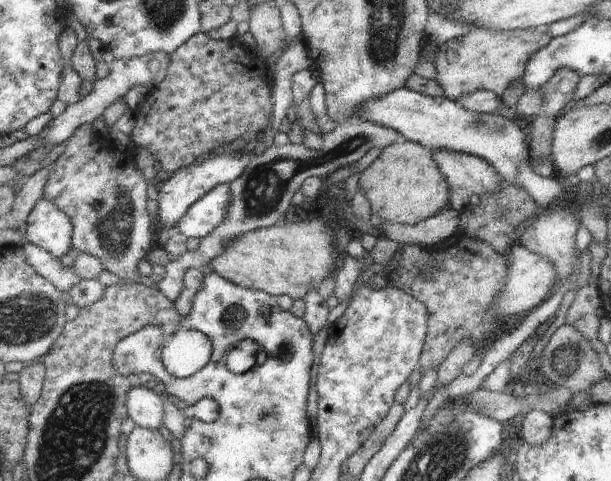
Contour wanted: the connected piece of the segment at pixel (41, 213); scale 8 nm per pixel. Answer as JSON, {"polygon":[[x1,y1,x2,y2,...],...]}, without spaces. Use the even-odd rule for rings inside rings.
{"polygon":[[43,199,36,206,29,219,27,234,29,242,59,259,75,247,72,218,52,200]]}

